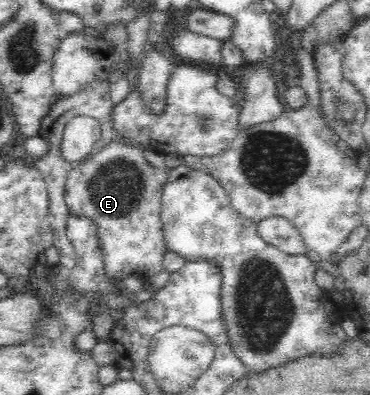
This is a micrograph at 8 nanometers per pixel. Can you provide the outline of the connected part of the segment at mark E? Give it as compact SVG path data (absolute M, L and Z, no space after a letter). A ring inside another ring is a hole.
M120 140L110 142L95 154L90 153L76 163L69 171L65 185L64 200L72 215L86 215L96 223L100 248L104 253L107 275L114 277L120 284L127 276L133 275L140 280L162 271L162 261L166 254L164 225L161 219L161 196L168 177L168 170L152 166L144 158L145 150L140 145Z

